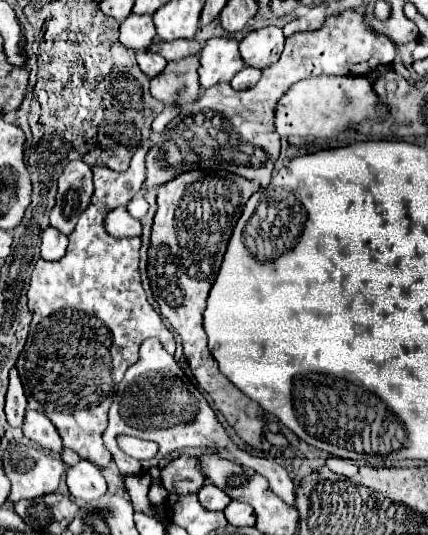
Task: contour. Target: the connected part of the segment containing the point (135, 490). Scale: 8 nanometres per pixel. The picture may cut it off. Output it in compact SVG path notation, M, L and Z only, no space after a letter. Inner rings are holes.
M140 474L140 476L128 476L124 484L126 484L126 490L128 490L130 498L132 498L132 504L136 502L136 508L140 512L146 510L148 514L154 514L152 512L152 506L148 502L148 496L146 496L150 482L152 482L152 478L148 474Z

